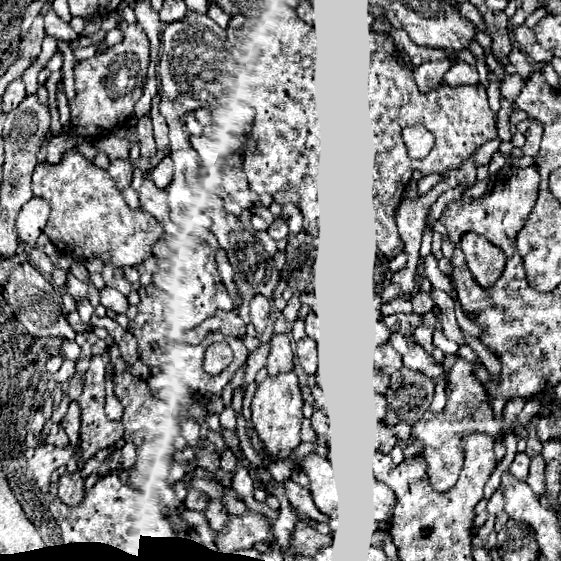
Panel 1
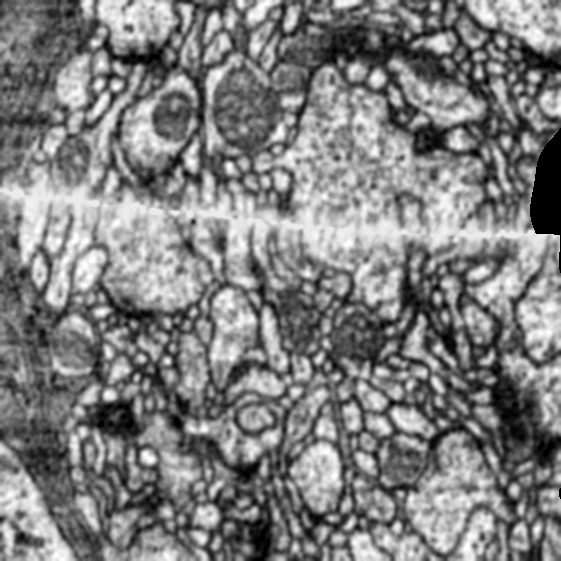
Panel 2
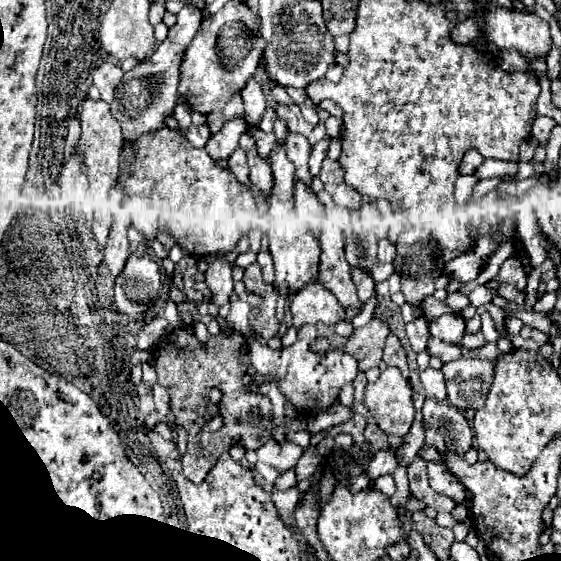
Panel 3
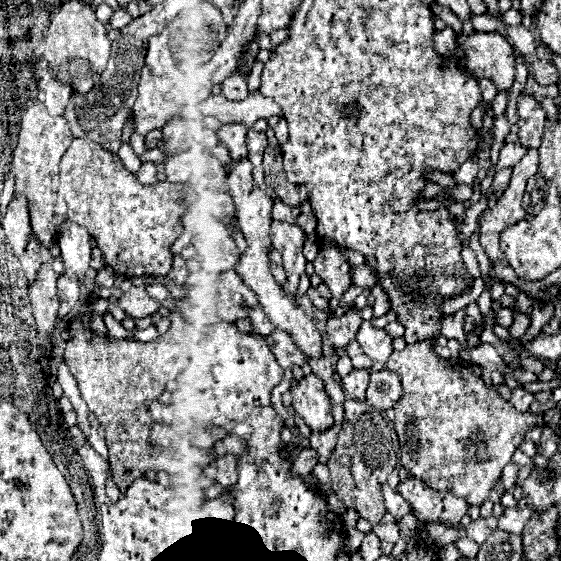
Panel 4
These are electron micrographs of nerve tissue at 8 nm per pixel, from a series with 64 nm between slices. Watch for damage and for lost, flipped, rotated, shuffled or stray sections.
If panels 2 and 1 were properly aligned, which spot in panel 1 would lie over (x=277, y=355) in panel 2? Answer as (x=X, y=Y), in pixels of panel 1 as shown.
(x=233, y=290)

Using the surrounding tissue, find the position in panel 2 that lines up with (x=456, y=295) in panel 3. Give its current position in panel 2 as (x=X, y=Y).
(x=389, y=370)

